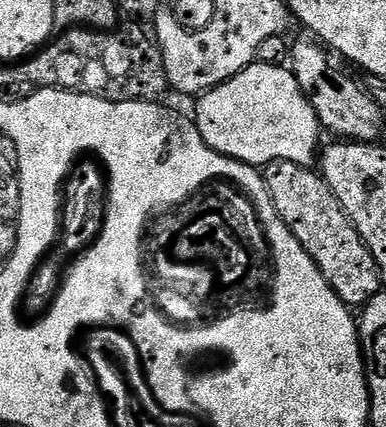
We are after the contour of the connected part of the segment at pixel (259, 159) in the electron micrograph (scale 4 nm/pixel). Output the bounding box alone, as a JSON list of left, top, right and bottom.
[196,61,323,168]

